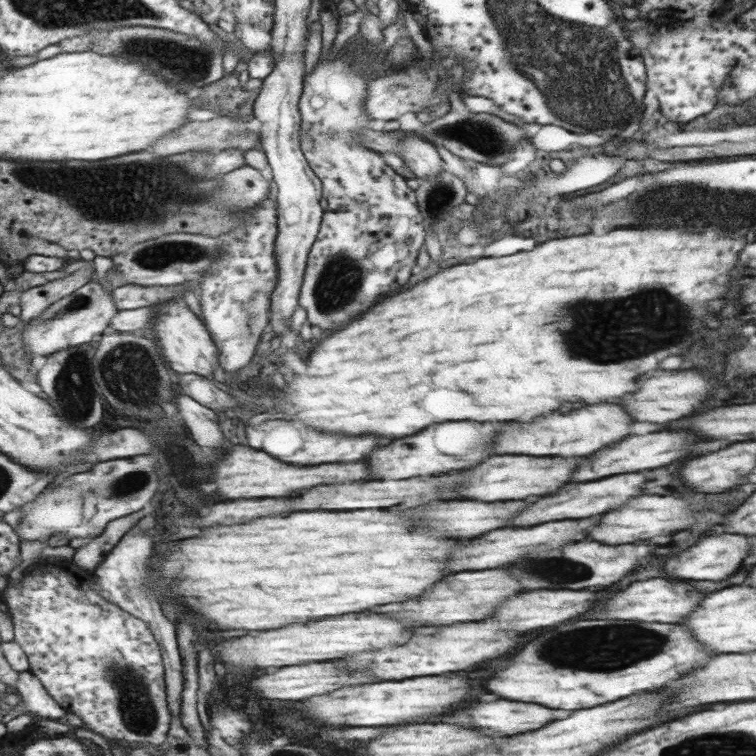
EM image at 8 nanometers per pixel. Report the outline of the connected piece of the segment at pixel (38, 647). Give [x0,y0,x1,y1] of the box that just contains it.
[3,561,175,745]

